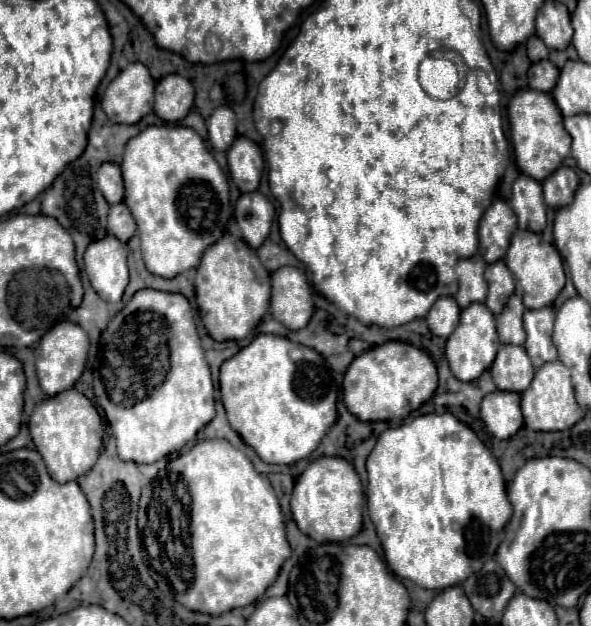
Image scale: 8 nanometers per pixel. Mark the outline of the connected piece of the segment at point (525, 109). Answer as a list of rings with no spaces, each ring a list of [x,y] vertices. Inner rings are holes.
[[[520,89],[508,105],[508,119],[510,139],[520,171],[538,181],[546,179],[546,175],[558,169],[564,157],[570,153],[570,135],[564,129],[562,113],[558,111],[552,95],[534,89]]]

